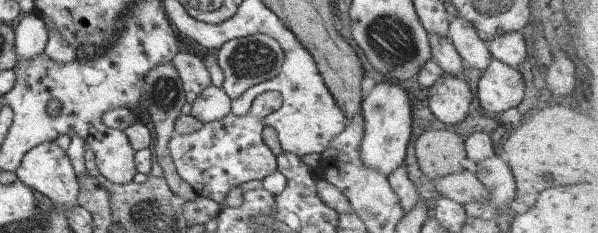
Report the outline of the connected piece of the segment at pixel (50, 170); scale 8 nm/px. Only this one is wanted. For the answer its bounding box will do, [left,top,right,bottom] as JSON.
[16,142,79,211]

